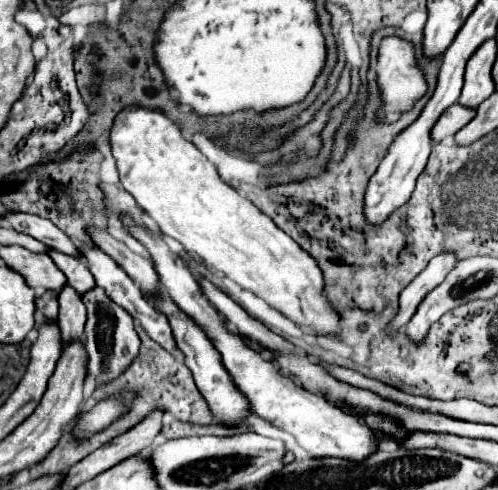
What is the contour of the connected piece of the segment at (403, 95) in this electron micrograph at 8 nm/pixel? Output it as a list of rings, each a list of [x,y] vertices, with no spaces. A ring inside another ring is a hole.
[[[386,38],[380,44],[380,56],[378,56],[378,84],[384,96],[384,108],[382,108],[382,116],[394,118],[400,112],[406,112],[408,108],[412,108],[412,104],[424,96],[426,92],[426,82],[422,76],[422,70],[416,66],[414,60],[414,48],[412,44],[408,44],[406,40],[400,38]]]

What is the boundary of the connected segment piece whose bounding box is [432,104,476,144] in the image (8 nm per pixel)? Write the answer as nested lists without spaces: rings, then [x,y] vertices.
[[[452,104],[434,124],[432,128],[432,144],[440,144],[442,140],[454,136],[460,128],[464,128],[472,118],[474,118],[476,110],[468,110],[468,108],[460,108],[460,104]]]

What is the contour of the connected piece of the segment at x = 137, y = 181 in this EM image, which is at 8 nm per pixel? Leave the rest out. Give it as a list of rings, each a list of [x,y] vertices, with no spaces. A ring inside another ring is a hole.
[[[124,108],[110,132],[110,144],[122,186],[166,236],[178,240],[204,264],[222,270],[226,278],[262,298],[294,324],[306,326],[310,334],[340,336],[342,320],[324,292],[324,276],[316,260],[248,198],[224,184],[216,166],[182,136],[170,118],[146,108]]]

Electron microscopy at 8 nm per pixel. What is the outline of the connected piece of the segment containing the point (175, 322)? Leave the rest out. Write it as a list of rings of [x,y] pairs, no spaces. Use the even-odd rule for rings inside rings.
[[[158,300],[156,308],[160,308],[162,314],[166,314],[166,318],[170,320],[176,346],[184,354],[184,362],[192,370],[196,386],[200,388],[202,396],[208,400],[208,406],[210,406],[212,414],[218,416],[220,422],[226,424],[226,426],[234,426],[236,422],[240,422],[244,412],[248,410],[248,402],[244,400],[244,396],[240,396],[240,392],[232,384],[228,372],[224,372],[224,366],[220,364],[220,354],[216,352],[216,348],[212,348],[212,344],[204,336],[202,328],[196,328],[196,324],[192,324],[192,320],[188,316],[184,316],[184,312],[180,312],[180,308],[172,300]]]

